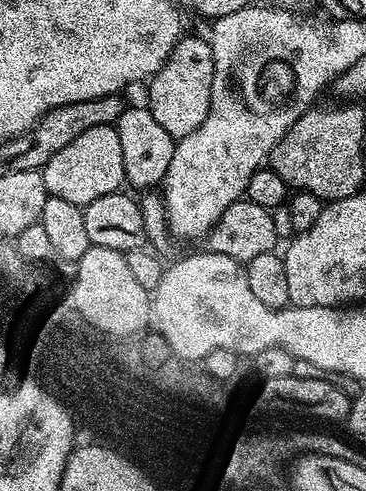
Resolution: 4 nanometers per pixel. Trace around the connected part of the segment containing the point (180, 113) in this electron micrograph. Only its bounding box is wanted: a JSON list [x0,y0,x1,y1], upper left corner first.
[148,34,213,135]

